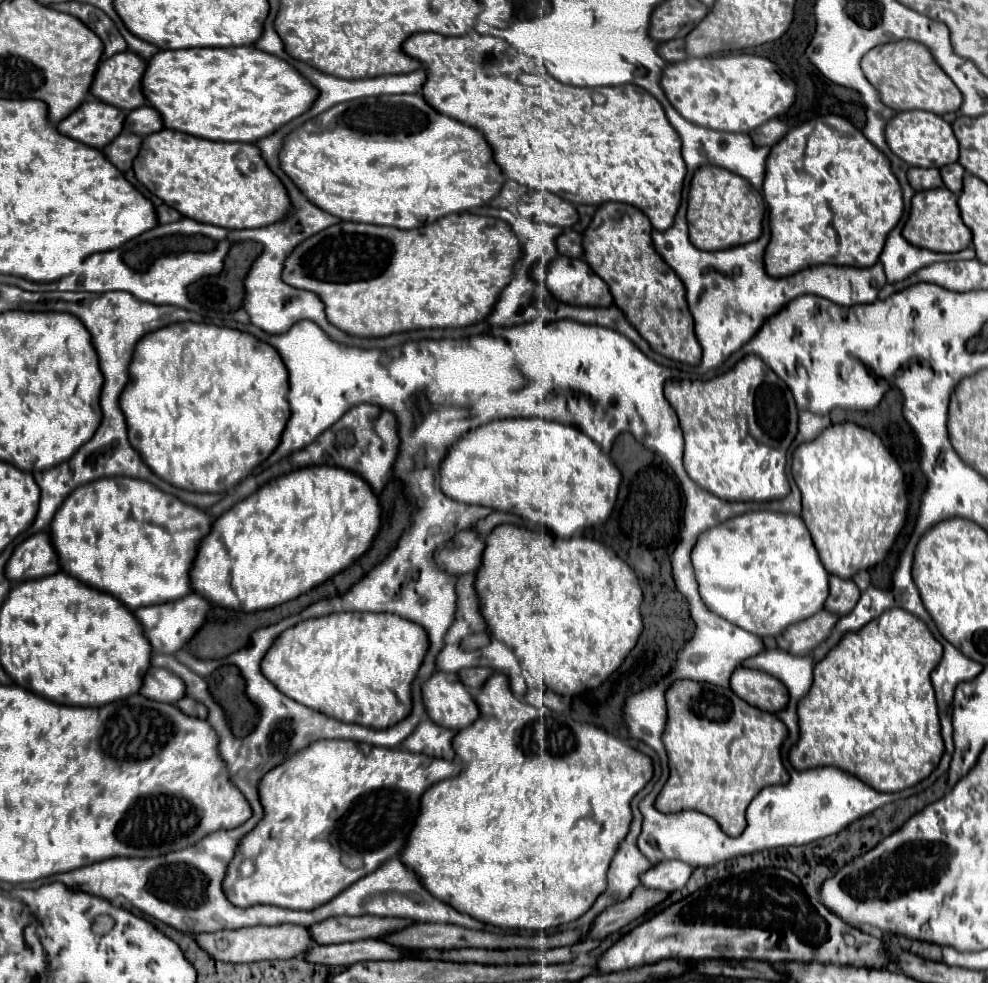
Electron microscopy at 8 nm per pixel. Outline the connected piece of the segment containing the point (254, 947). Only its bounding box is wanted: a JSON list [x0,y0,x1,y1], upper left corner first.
[192,924,312,962]

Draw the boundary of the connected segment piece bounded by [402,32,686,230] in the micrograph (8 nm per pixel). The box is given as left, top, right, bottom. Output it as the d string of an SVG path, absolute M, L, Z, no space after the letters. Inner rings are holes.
M434 32L416 33L402 44L402 50L418 60L428 74L420 88L422 98L440 114L480 130L494 152L494 162L508 180L530 190L550 190L572 204L598 206L608 200L626 202L642 208L652 228L670 228L680 206L686 164L680 154L682 144L676 130L666 120L660 102L646 90L634 84L600 88L606 102L594 104L592 94L596 88L562 84L554 80L544 66L530 62L530 58L514 50L502 38L480 36L476 32L458 38Z

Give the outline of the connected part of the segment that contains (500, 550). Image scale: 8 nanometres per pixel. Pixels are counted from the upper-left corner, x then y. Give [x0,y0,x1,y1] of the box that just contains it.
[474,524,642,696]

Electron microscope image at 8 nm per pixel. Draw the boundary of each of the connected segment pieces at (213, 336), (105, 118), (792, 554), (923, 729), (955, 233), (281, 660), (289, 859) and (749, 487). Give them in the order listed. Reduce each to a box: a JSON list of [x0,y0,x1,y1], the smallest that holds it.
[[120,322,290,492],[58,100,126,148],[690,510,828,636],[788,608,944,792],[902,186,972,252],[262,612,428,728],[222,740,462,910],[664,356,798,502]]

